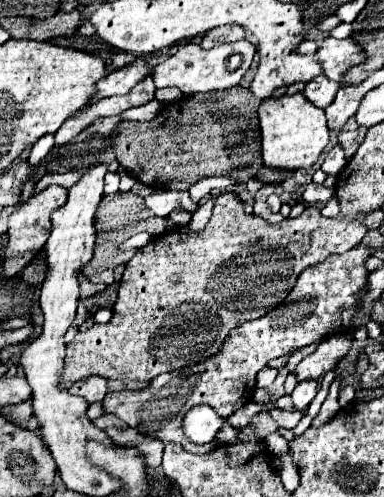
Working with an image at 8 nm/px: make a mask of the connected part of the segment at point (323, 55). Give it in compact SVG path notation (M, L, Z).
M323 39L317 57L323 65L323 73L335 83L347 73L347 69L363 63L363 51L351 39Z

